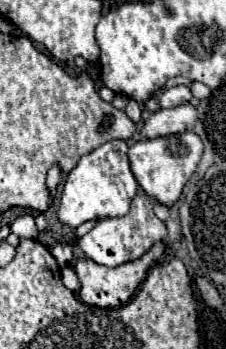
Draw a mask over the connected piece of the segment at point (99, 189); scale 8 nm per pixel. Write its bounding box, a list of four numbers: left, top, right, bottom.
[58,139,138,227]

